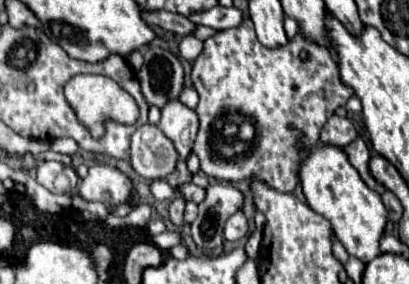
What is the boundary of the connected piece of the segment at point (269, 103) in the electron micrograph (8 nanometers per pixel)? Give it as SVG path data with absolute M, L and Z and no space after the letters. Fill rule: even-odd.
M243 16L237 28L219 30L203 44L203 52L191 70L193 86L199 92L199 106L195 110L199 116L199 132L193 152L201 160L201 170L211 178L229 182L261 178L279 192L293 192L299 184L297 166L307 150L319 142L321 126L339 106L345 106L353 94L353 90L341 82L337 62L329 56L327 48L307 42L303 36L295 36L289 44L267 50L259 44L249 16ZM303 50L309 54L307 60L299 58ZM303 132L307 132L307 138L301 138Z

